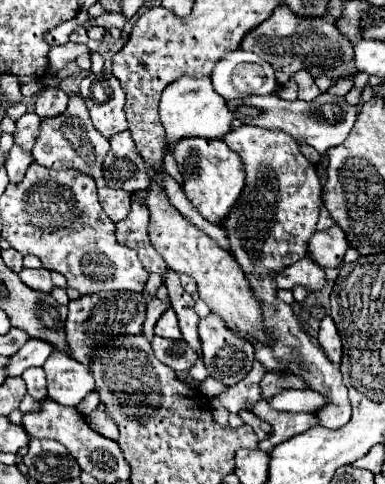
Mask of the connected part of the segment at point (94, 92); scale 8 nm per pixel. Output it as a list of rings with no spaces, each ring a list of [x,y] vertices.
[[[89,73],[79,85],[79,93],[87,103],[89,115],[97,131],[101,131],[105,137],[111,137],[127,129],[127,119],[123,111],[125,93],[117,77],[107,73]]]

